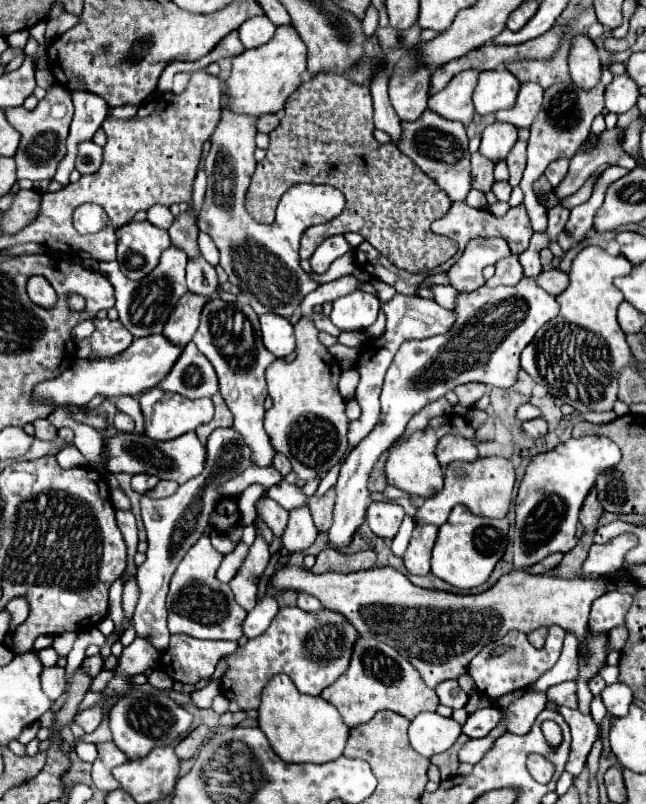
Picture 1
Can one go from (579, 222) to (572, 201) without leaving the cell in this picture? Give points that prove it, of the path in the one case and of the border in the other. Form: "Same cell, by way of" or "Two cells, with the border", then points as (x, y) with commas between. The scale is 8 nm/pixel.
Two cells, with the border (570, 211), (589, 200), (596, 181), (611, 165)

